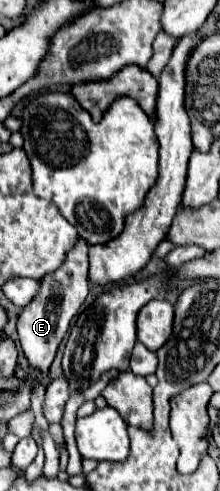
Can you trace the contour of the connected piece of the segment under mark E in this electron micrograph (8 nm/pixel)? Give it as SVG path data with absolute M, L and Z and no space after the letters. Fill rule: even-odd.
M79 240L75 250L71 250L67 254L65 264L57 272L51 272L41 278L41 292L33 298L33 304L25 306L23 312L19 314L17 332L19 332L21 350L23 350L29 366L39 374L45 374L49 370L49 366L55 358L55 352L57 352L65 332L69 330L71 318L77 314L79 306L85 302L85 298L89 294L87 250L89 250L89 244L85 240Z

